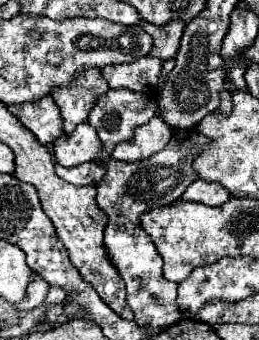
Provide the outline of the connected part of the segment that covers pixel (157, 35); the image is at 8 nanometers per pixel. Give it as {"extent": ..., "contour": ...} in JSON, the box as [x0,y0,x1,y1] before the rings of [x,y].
{"extent":[140,19,184,61],"contour":[[[174,19],[170,25],[164,25],[164,27],[152,25],[148,21],[142,21],[140,25],[154,39],[154,45],[152,45],[152,51],[150,51],[152,57],[158,57],[160,61],[168,61],[168,59],[176,57],[178,45],[180,45],[180,39],[182,39],[182,31],[184,31],[182,19]]]}

